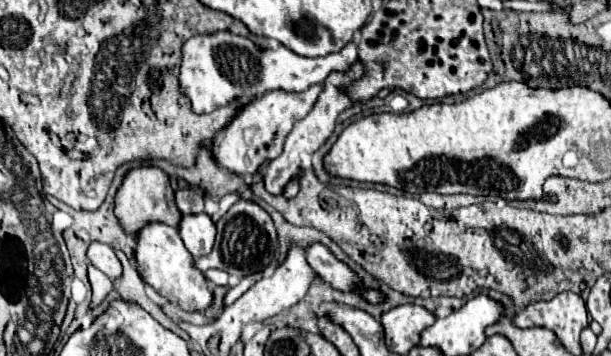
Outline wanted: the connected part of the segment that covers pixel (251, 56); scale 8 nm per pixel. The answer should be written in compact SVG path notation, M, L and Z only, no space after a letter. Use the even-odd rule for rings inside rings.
M216 32L208 36L194 36L184 42L180 66L180 90L190 98L194 112L212 112L236 98L254 98L272 90L302 92L312 84L324 84L328 74L346 72L356 62L356 44L346 44L340 52L322 58L296 56L292 50L280 46L278 50L260 50L252 40L232 32Z

